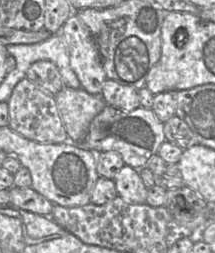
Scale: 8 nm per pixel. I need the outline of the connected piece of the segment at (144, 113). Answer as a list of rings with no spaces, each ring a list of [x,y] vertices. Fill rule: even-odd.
[[[107,104],[92,120],[85,139],[77,145],[94,153],[118,152],[126,165],[143,168],[148,160],[157,154],[164,141],[164,123],[156,117],[151,108],[140,106],[133,111],[123,111]]]

